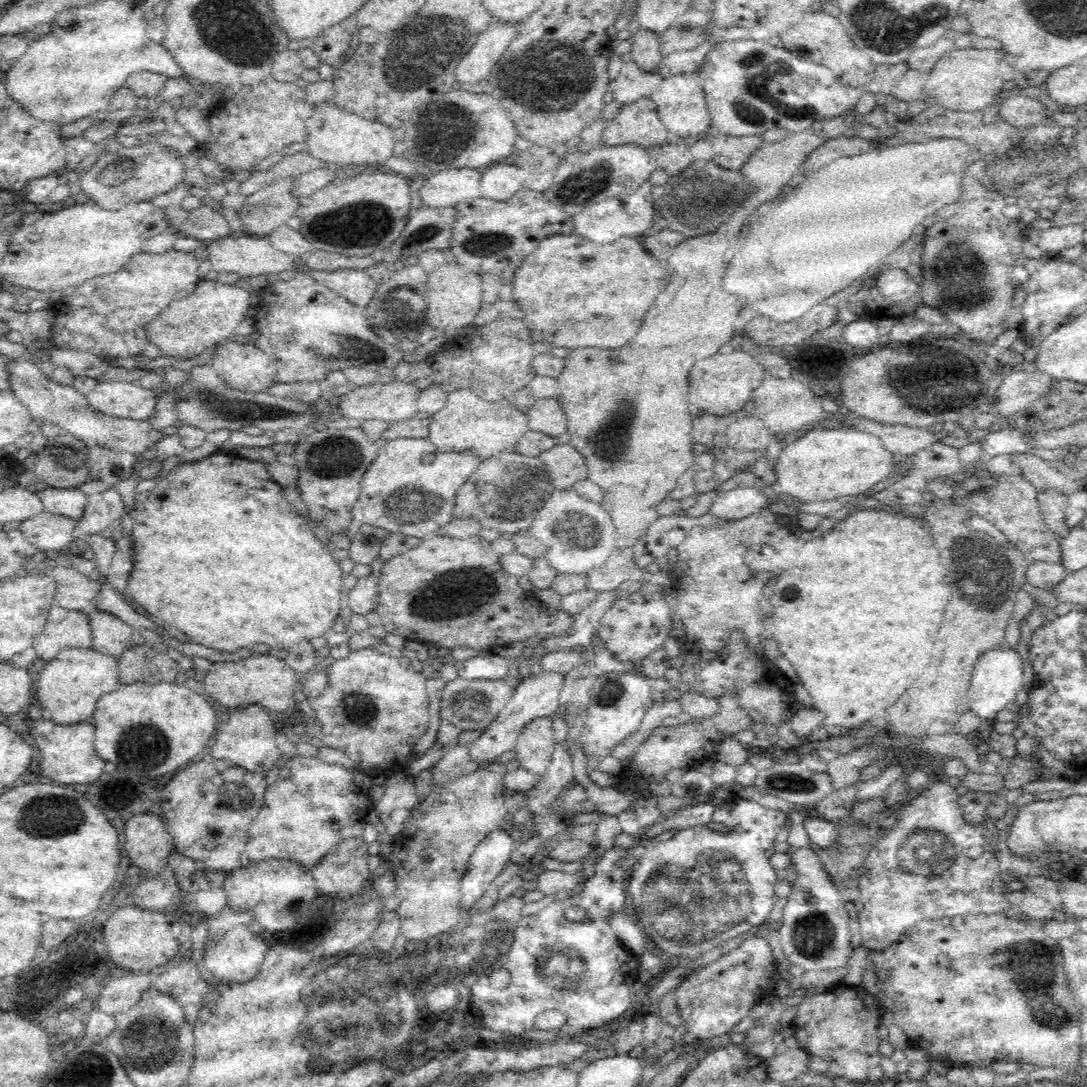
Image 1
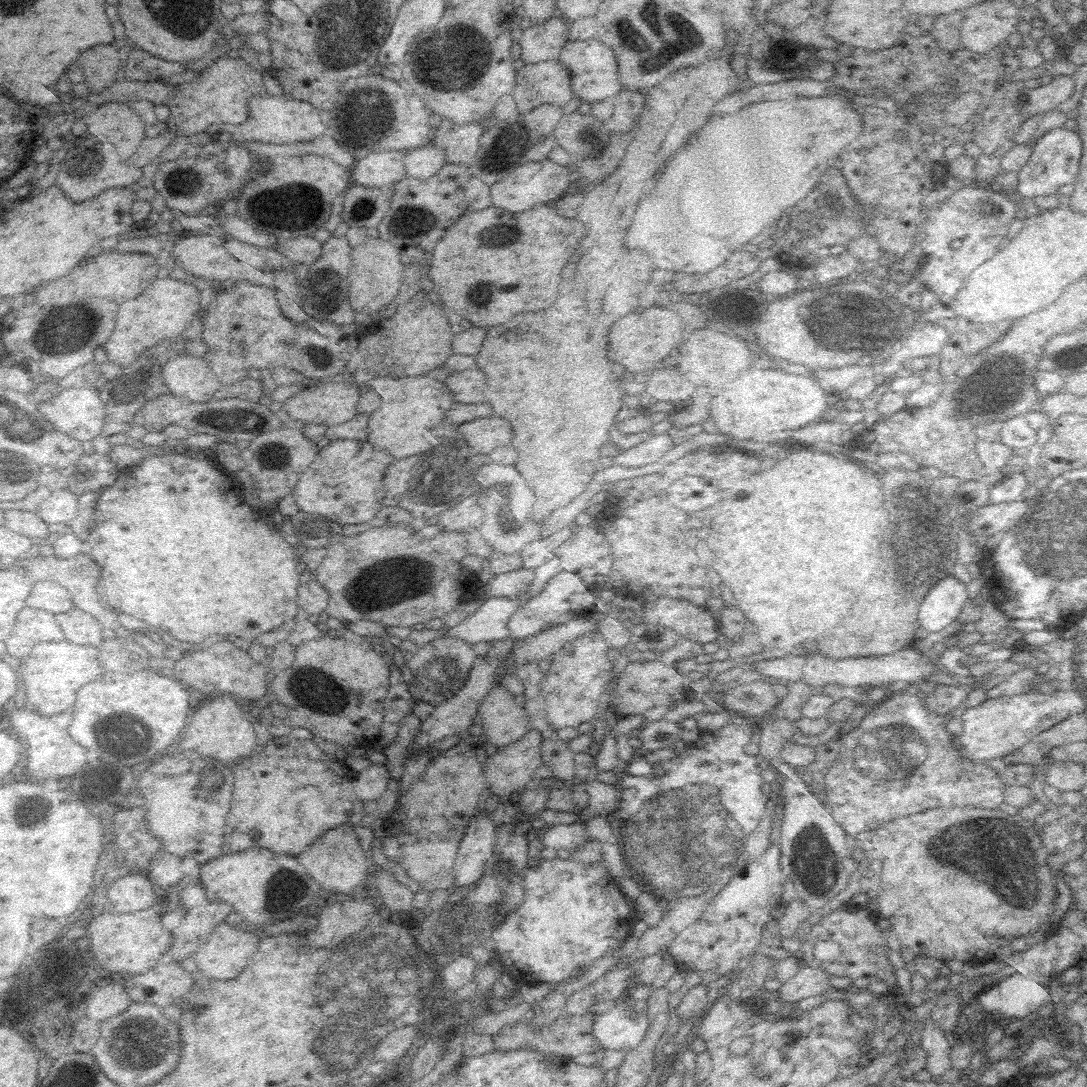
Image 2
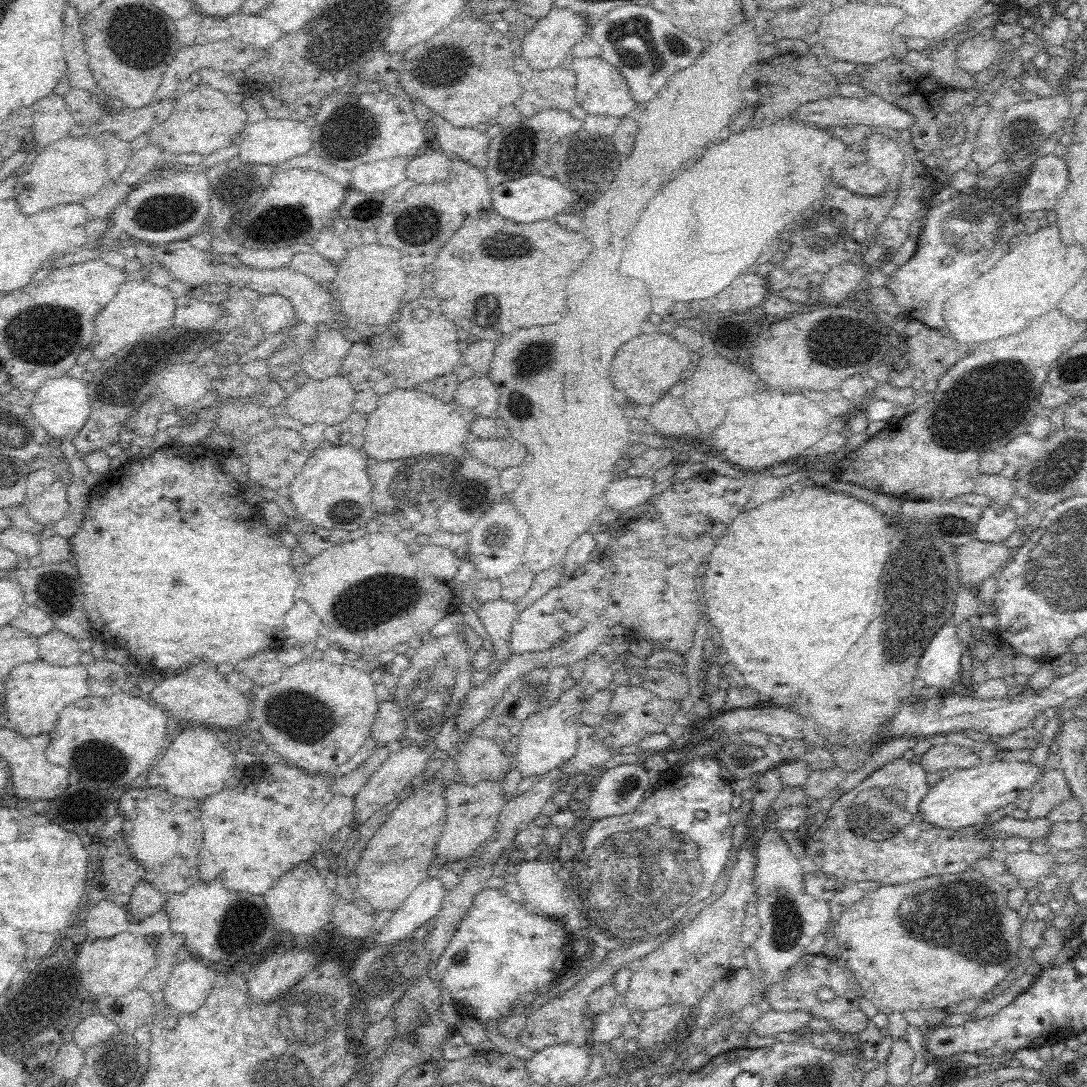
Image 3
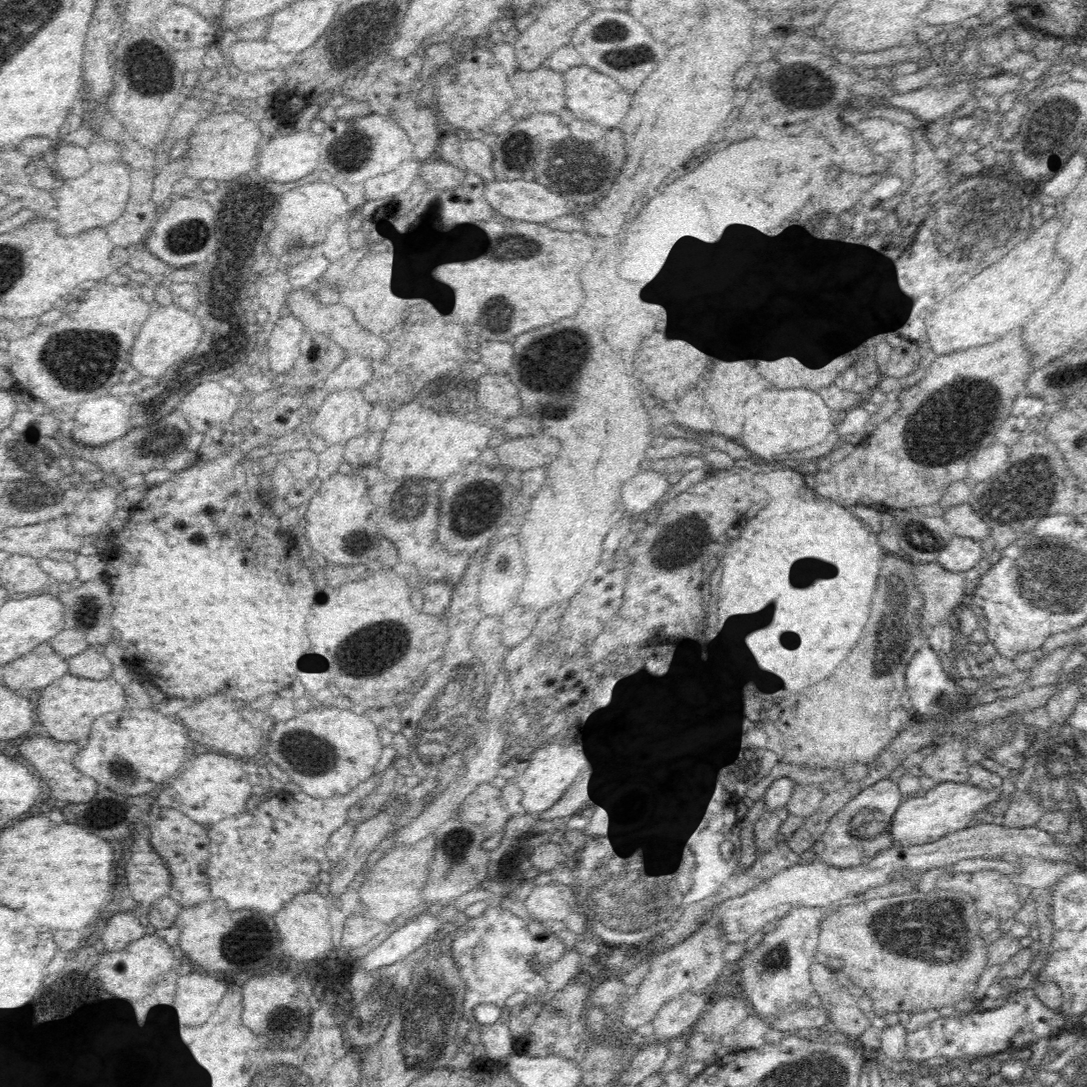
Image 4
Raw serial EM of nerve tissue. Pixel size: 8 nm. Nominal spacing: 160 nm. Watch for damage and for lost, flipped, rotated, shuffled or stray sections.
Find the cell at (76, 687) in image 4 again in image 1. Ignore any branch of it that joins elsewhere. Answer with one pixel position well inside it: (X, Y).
(71, 686)

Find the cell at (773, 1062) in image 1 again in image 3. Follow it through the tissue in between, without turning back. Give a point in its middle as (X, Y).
(771, 1023)

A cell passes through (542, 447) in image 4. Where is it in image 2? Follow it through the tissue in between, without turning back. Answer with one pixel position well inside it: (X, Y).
(485, 435)

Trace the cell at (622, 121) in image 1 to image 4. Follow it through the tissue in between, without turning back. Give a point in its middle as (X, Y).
(537, 90)

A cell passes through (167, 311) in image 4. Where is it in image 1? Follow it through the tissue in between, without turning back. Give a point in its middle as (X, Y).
(191, 326)

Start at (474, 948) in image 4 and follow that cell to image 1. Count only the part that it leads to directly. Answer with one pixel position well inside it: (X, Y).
(581, 969)

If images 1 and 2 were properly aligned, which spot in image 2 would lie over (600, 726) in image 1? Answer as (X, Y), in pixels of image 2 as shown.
(567, 681)

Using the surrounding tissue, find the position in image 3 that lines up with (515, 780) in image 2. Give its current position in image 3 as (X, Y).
(485, 812)

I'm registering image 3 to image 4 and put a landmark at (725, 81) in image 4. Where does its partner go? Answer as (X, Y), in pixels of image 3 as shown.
(732, 78)

